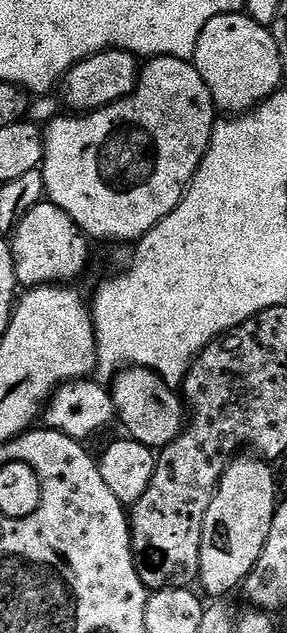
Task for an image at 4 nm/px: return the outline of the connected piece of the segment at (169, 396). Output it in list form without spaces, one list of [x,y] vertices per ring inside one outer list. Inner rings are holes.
[[[128,366],[111,381],[111,397],[115,403],[118,423],[127,427],[130,439],[161,450],[183,433],[185,427],[185,404],[180,393],[170,388],[162,378],[148,368]]]

